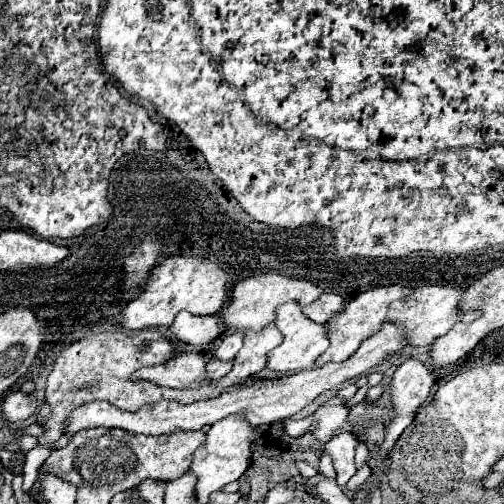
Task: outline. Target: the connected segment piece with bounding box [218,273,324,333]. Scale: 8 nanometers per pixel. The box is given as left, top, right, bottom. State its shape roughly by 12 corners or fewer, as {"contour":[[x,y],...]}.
{"contour":[[280,273],[236,283],[218,315],[226,333],[262,331],[278,305],[316,301],[322,287]]}

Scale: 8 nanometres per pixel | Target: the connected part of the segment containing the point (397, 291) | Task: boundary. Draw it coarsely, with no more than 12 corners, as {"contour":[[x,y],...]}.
{"contour":[[374,287],[326,321],[316,367],[342,363],[386,323],[410,287]]}

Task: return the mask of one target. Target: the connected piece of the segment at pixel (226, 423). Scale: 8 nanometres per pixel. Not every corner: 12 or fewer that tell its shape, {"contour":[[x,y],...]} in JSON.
{"contour":[[240,415],[210,427],[190,463],[194,497],[238,481],[256,431]]}

